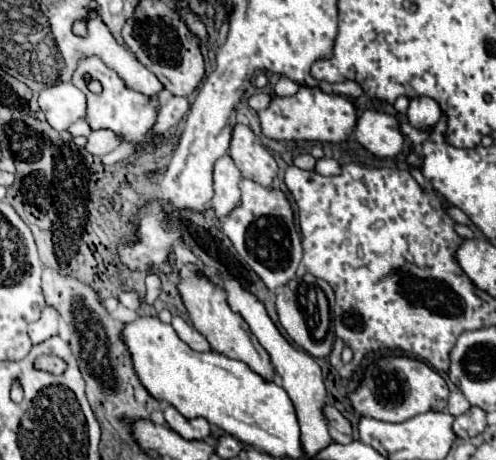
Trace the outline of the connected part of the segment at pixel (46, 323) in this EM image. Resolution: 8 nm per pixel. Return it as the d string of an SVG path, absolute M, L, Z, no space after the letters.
M46 305L40 319L28 327L28 335L30 335L32 343L36 345L36 343L40 343L56 333L58 333L58 311L52 309L50 305Z

